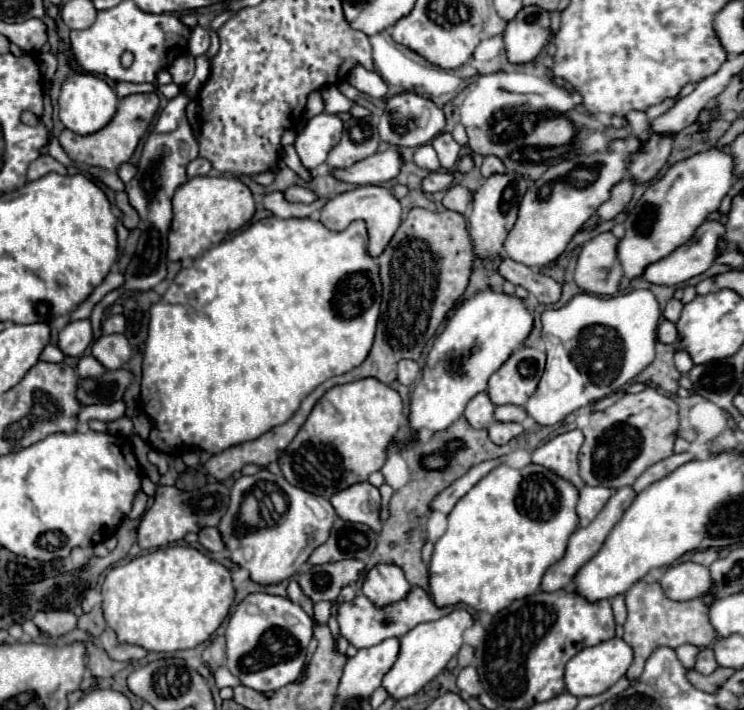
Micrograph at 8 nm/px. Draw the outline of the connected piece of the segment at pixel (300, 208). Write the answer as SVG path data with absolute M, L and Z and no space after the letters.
M269 192L263 196L263 206L265 210L269 210L273 216L279 218L305 218L311 216L311 212L319 210L327 200L319 198L313 204L295 204L295 202L287 202L283 192Z

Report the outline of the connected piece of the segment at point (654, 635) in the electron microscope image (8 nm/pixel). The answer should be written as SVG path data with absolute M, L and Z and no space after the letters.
M639 580L625 592L625 600L627 600L629 616L623 626L625 628L623 640L635 652L635 660L633 660L631 668L627 670L629 680L637 680L641 676L643 664L655 648L659 648L659 646L677 648L681 644L695 644L695 646L703 648L703 646L709 646L717 636L717 632L713 630L713 626L709 622L709 616L707 616L709 608L703 604L703 598L695 598L695 600L687 600L687 602L673 602L665 596L663 588L657 582L647 584L647 582Z

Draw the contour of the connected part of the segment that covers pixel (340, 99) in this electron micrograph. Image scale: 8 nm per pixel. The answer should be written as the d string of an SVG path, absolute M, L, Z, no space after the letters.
M325 86L321 90L323 102L325 102L325 112L329 114L339 114L339 112L349 112L349 108L353 106L353 102L349 98L345 98L337 86Z

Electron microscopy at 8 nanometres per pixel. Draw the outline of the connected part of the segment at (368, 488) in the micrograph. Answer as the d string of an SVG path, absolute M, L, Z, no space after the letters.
M369 482L355 484L343 492L337 492L331 496L329 502L333 504L333 508L341 520L367 524L369 528L377 530L377 534L379 534L381 496L379 496L379 490L375 486L371 486Z

